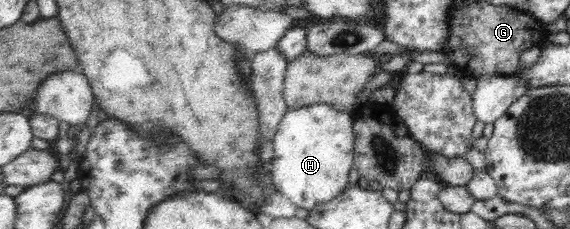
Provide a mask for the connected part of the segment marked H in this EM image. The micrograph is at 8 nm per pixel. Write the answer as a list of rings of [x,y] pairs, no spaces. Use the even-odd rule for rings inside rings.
[[[328,103],[306,104],[300,108],[291,108],[280,121],[274,141],[274,157],[270,160],[273,187],[283,193],[296,207],[314,209],[318,203],[326,203],[338,197],[349,187],[350,170],[353,169],[356,134],[355,112],[332,108]]]

